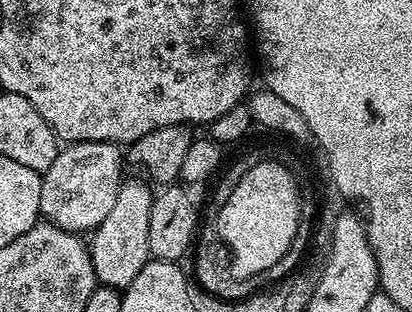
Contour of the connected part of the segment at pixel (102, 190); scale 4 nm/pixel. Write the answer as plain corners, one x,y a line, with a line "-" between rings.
70,142
58,149
51,168
41,179
41,212
44,221
74,232
92,232
111,212
123,181
123,150
115,142

